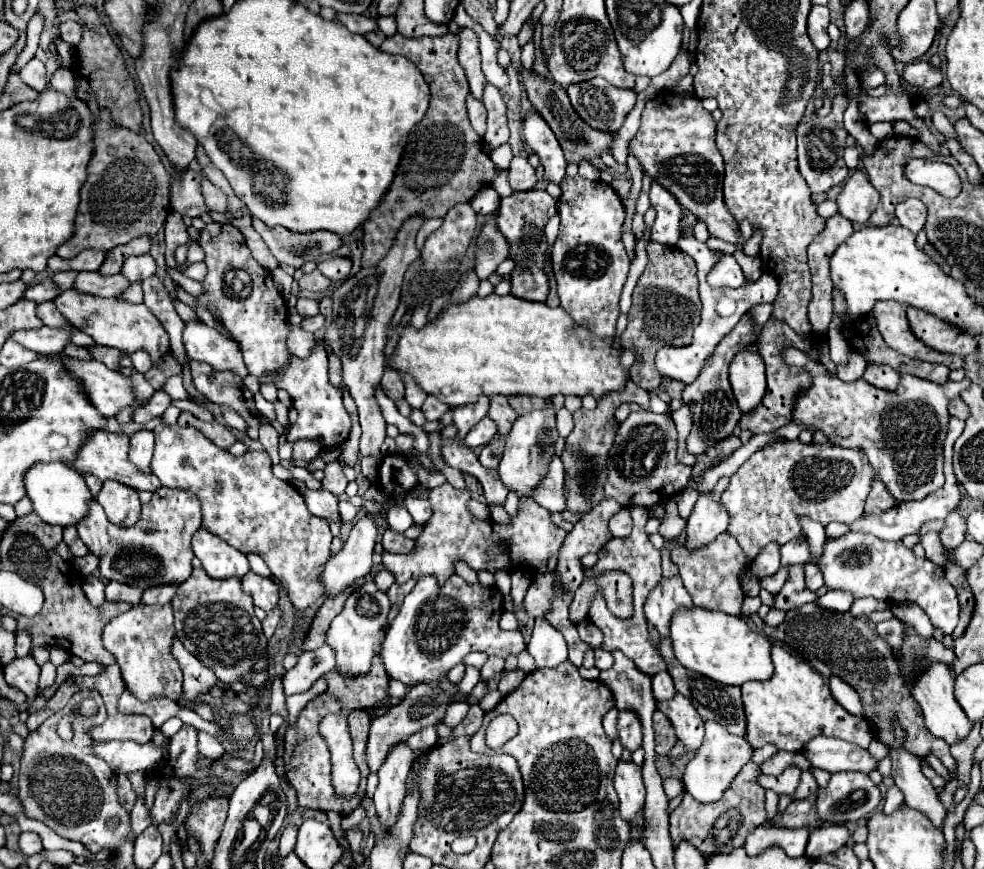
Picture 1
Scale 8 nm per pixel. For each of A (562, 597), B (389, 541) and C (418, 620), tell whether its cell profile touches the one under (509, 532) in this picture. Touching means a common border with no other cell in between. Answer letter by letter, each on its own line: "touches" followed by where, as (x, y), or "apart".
A: touches (552, 595)
B: touches (401, 553)
C: touches (436, 576)

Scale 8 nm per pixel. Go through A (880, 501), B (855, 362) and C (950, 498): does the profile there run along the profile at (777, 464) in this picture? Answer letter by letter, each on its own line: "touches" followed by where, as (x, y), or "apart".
A: touches (867, 494)
B: apart
C: touches (856, 519)

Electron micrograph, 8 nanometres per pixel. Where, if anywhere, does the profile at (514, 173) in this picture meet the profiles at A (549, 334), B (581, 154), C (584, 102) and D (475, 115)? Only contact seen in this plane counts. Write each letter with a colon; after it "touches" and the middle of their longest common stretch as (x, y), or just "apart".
A: apart
B: apart
C: apart
D: apart

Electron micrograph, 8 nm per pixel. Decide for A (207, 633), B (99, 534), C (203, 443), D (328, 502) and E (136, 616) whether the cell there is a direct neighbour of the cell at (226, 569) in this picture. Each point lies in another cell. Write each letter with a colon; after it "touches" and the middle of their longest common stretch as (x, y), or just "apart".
A: touches (216, 577)
B: touches (190, 541)
C: touches (224, 540)
D: apart
E: apart

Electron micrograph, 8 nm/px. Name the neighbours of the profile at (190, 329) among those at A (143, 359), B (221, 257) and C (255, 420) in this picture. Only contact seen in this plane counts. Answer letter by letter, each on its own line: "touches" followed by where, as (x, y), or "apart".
A: apart
B: touches (242, 357)
C: touches (217, 369)

